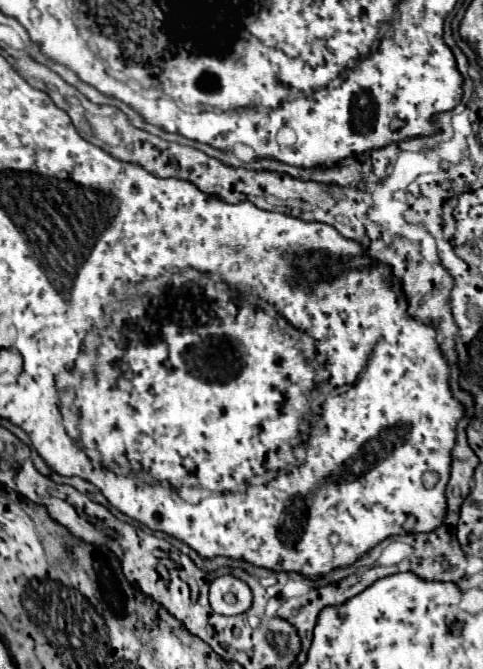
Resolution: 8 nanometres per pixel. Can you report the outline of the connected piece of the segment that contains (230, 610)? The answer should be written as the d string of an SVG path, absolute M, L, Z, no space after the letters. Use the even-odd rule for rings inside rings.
M231 574L215 578L209 588L211 608L223 616L237 616L247 612L251 608L251 598L253 594L249 586Z

